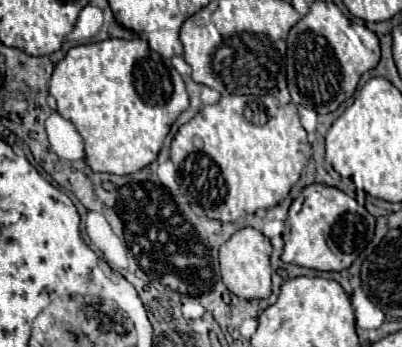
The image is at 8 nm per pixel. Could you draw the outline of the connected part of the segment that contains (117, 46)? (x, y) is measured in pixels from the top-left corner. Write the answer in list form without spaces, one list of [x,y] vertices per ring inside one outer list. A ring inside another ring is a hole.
[[[105,39],[105,41],[99,41],[99,43],[87,43],[87,45],[75,45],[67,51],[67,55],[55,65],[55,71],[53,71],[53,77],[51,77],[51,83],[49,83],[49,93],[57,99],[57,111],[67,117],[75,129],[79,131],[79,135],[83,137],[83,143],[85,143],[85,163],[93,169],[93,171],[103,171],[103,173],[113,173],[113,175],[129,175],[129,173],[137,173],[139,169],[147,167],[149,163],[153,163],[163,147],[163,141],[171,129],[171,123],[189,107],[189,95],[187,95],[187,89],[185,89],[185,83],[181,79],[181,75],[177,73],[177,69],[171,65],[171,59],[165,59],[161,57],[159,53],[151,51],[147,41],[145,39]]]

